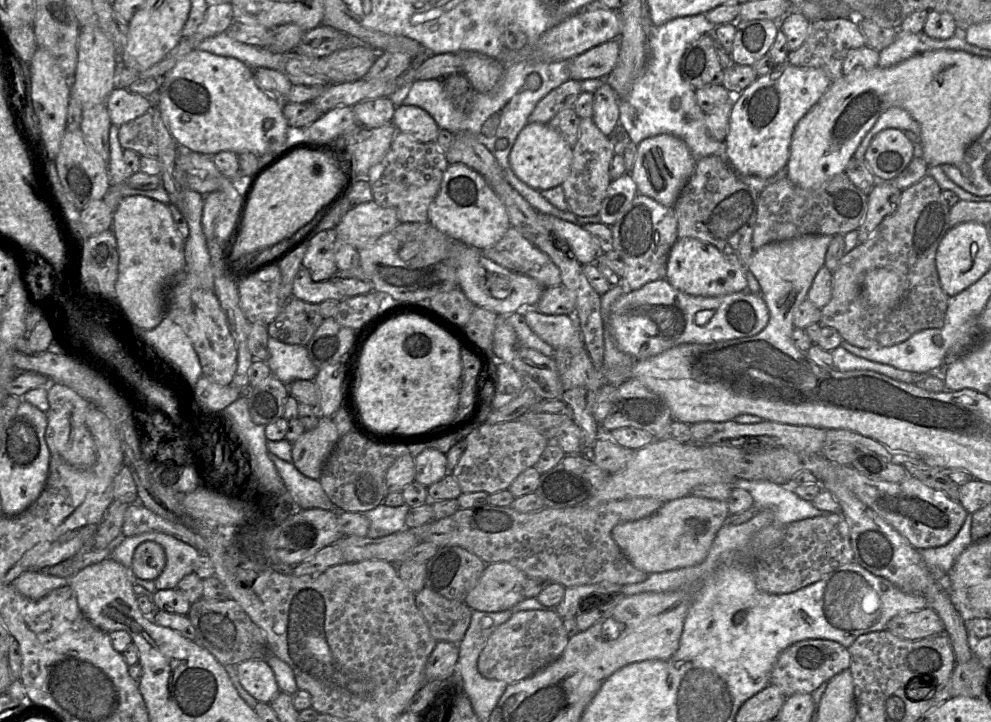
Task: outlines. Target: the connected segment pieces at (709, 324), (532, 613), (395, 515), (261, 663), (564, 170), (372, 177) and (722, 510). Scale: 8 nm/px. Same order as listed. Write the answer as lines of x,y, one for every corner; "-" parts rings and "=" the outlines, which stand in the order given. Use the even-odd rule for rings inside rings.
660,279
620,296
612,306
608,326
612,328
618,348
639,360
680,344
711,344
753,336
763,330
768,321
769,309
760,294
742,291
716,297
693,296
=
554,609
519,611
490,635
480,652
478,671
485,678
514,683
533,675
559,658
568,641
563,619
=
381,503
374,509
363,512
369,520
367,536
371,538
383,537
403,530
406,515
410,507
405,503
397,507
389,507
=
265,659
245,660
236,669
240,684
257,702
270,703
280,692
273,670
=
528,122
517,136
509,163
515,175
538,191
559,186
567,177
573,159
572,147
549,124
=
398,131
386,156
367,173
373,201
381,207
394,209
400,223
428,222
429,207
439,191
448,166
446,153
436,143
423,143
=
688,495
665,502
651,516
619,523
612,529
612,537
631,564
647,574
694,566
705,560
718,530
730,514
727,501

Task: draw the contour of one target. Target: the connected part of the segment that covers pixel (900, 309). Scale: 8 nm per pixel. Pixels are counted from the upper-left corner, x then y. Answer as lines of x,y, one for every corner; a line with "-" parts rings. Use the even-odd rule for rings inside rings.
929,174
904,189
892,214
865,242
841,258
833,272
831,299
821,308
820,324
836,329
844,341
861,348
893,346
920,330
942,328
950,296
940,285
935,258
939,243
950,229
949,211
942,189
-
876,268
892,269
905,281
902,299
888,310
871,307
861,294
866,273

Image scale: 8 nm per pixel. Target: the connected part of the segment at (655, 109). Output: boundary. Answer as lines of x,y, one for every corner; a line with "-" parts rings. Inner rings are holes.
704,14
675,18
661,26
652,25
645,69
628,97
620,98
619,104
619,123
636,145
647,138
671,134
685,141
697,160
715,155
730,166
726,144
708,134
706,113
697,104
696,89
682,79
679,71
680,60
687,46
699,36
710,34
716,27

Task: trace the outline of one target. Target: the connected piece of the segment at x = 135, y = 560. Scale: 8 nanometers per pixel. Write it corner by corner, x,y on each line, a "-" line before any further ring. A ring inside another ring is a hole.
146,541
137,546
133,553
130,570
134,577
155,580
163,571
166,555
158,543

